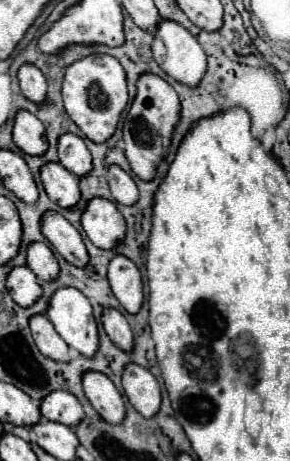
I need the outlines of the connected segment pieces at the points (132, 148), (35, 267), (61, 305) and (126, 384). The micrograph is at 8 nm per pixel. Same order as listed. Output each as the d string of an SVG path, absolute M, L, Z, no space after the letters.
M142 73L136 81L136 87L138 87L138 93L124 119L122 139L124 139L124 153L130 161L132 171L140 179L148 181L154 177L160 159L166 155L166 151L170 147L172 129L180 115L180 101L178 101L176 91L162 77L158 77L154 73Z
M30 243L28 245L28 267L42 279L52 281L58 275L58 261L52 249L46 243Z
M74 287L56 289L46 309L48 321L58 335L78 353L92 357L98 347L98 331L90 301Z
M128 363L122 373L122 387L128 401L132 403L132 407L136 407L136 411L140 411L140 415L156 415L162 401L160 385L148 369L136 363Z

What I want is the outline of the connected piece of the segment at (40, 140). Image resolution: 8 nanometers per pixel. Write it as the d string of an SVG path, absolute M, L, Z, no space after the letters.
M20 109L14 117L12 139L28 155L42 155L48 147L42 121L24 109Z

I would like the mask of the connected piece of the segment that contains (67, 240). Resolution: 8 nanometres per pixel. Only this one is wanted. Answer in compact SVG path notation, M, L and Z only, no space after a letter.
M46 211L42 215L42 235L72 265L84 267L84 263L88 263L88 253L80 233L58 211Z

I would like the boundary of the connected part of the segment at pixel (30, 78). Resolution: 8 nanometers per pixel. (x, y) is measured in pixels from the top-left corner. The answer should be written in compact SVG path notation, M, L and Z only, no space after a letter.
M24 63L18 69L18 81L20 81L20 89L22 93L34 101L34 103L42 103L44 95L46 95L46 79L42 75L42 71L36 65Z

